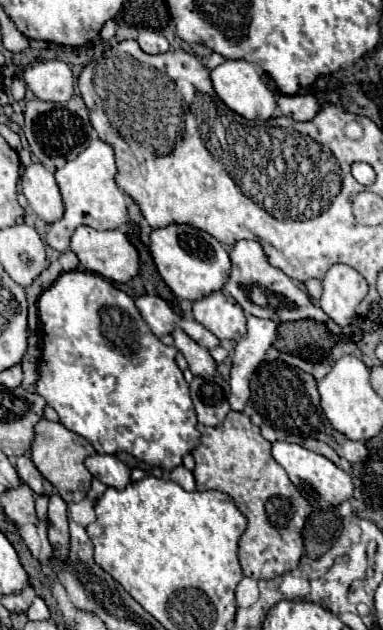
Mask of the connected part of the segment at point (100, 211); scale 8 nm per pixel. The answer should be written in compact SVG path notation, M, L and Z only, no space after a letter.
M92 140L90 146L78 154L76 160L66 162L64 168L56 170L56 182L64 200L64 216L58 222L48 224L46 244L56 252L64 252L70 244L72 232L86 224L96 230L116 230L128 220L124 192L114 182L116 164L114 164L114 150L110 144L102 140Z

